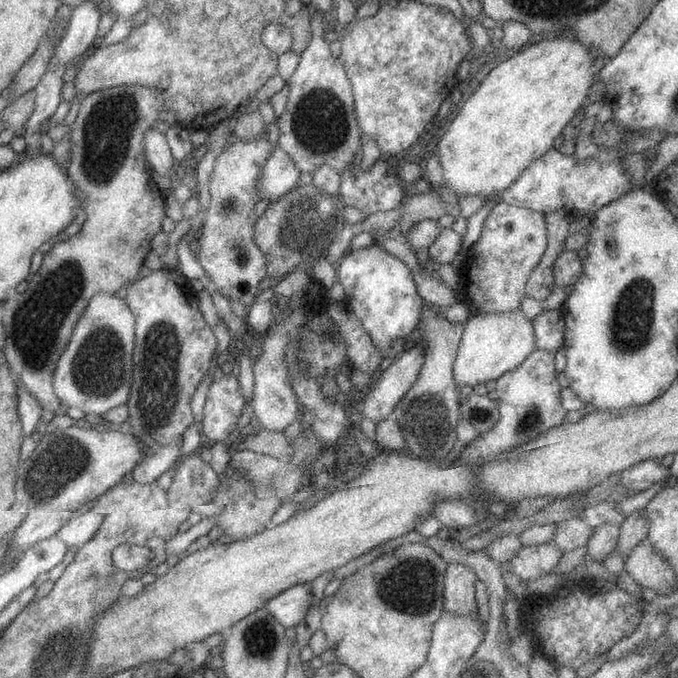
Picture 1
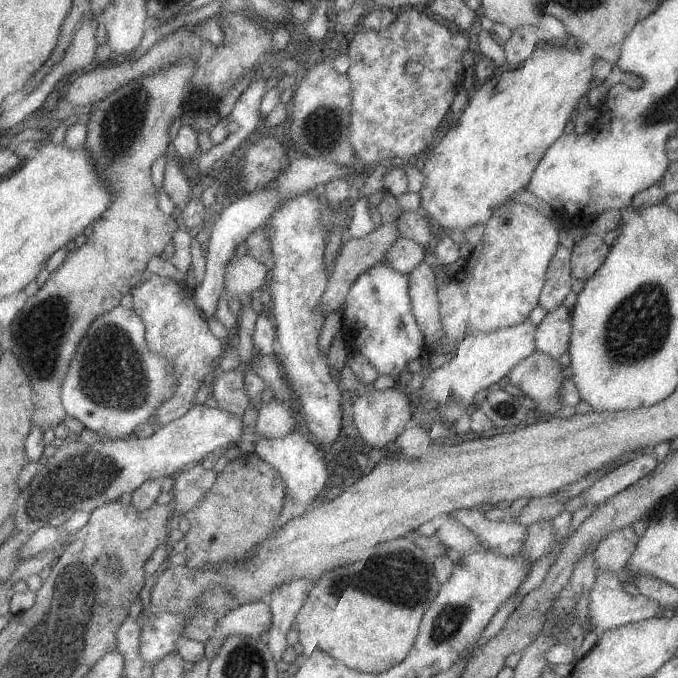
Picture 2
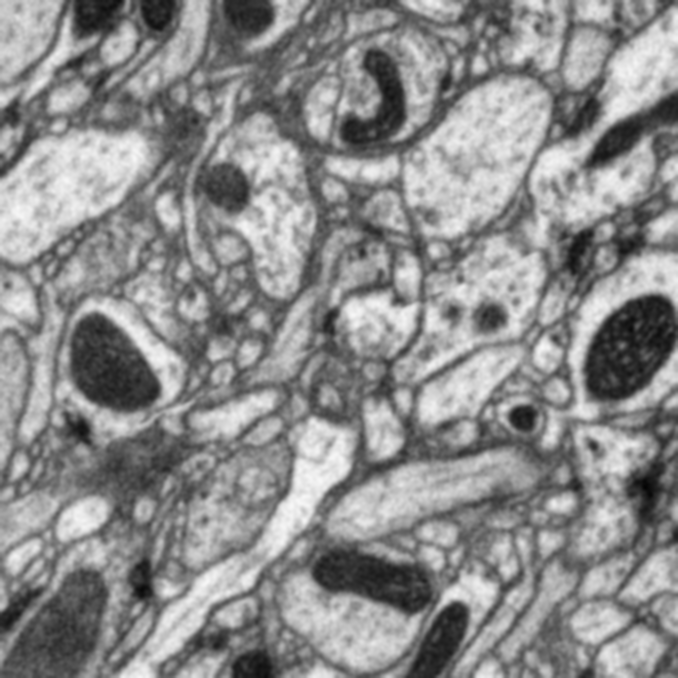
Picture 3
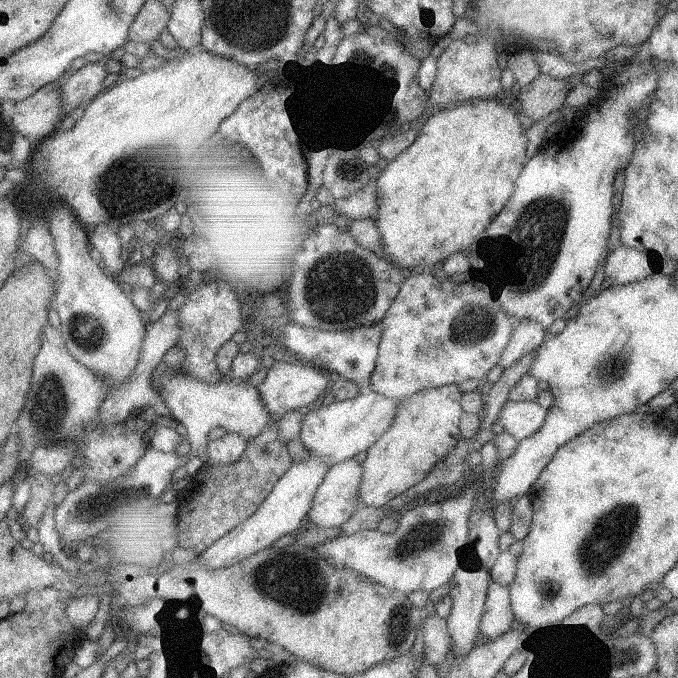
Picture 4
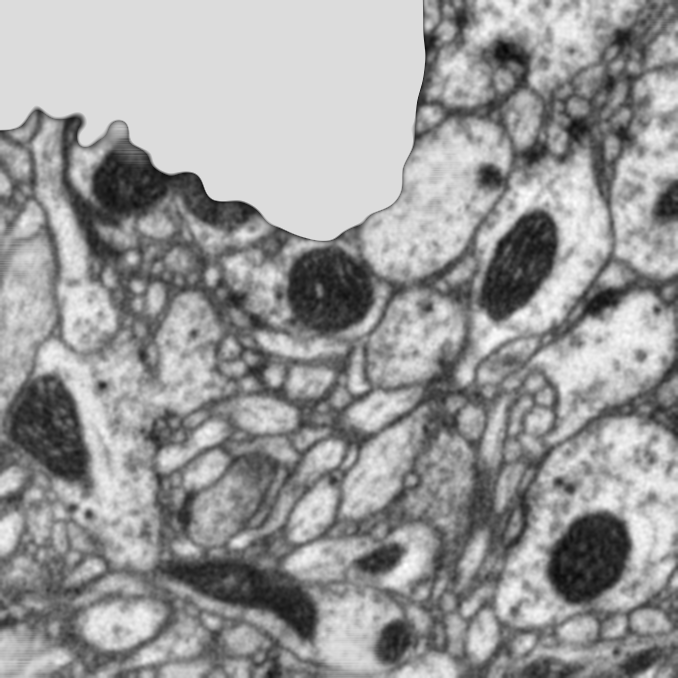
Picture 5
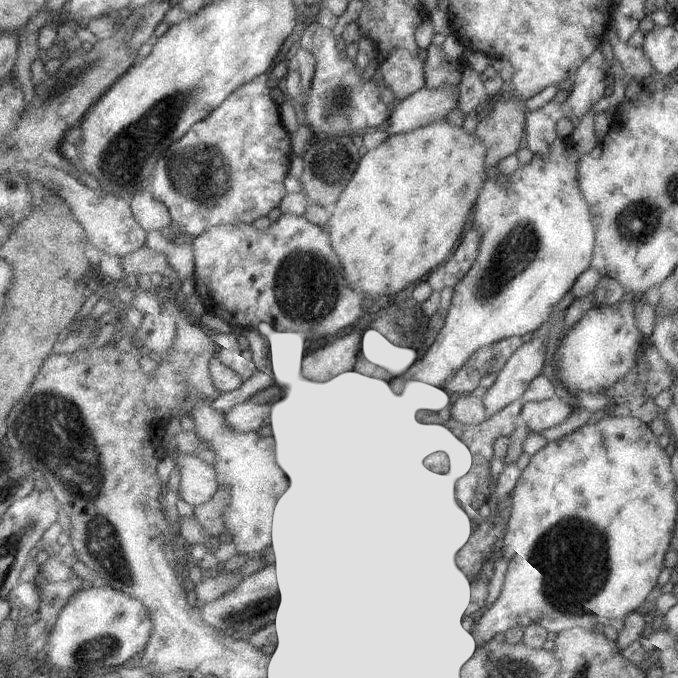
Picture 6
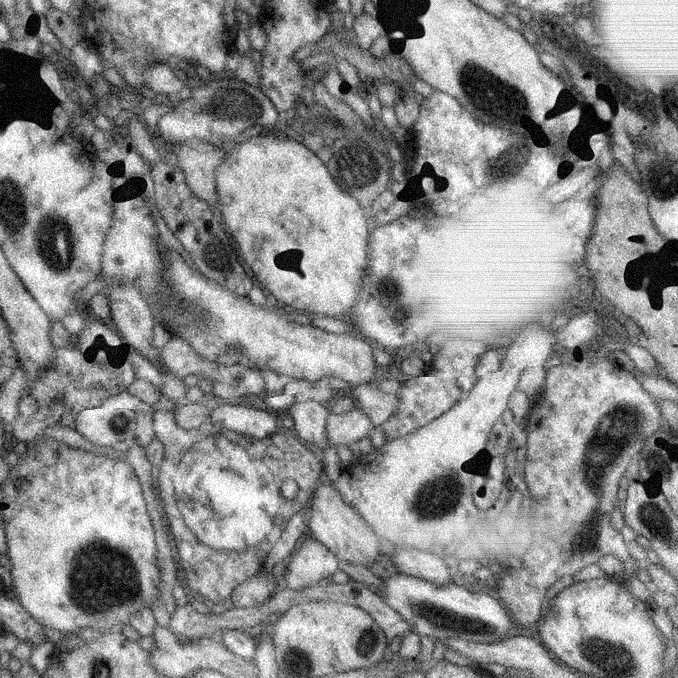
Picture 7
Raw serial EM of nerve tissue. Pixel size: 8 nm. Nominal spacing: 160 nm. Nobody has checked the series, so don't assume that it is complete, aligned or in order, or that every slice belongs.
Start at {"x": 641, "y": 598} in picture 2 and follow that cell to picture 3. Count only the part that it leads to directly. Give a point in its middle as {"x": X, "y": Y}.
{"x": 596, "y": 622}

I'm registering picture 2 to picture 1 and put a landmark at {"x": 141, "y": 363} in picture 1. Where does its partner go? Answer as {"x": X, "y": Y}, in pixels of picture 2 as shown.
{"x": 149, "y": 370}

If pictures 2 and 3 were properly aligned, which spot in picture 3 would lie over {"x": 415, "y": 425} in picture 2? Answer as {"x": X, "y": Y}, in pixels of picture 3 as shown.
{"x": 426, "y": 413}

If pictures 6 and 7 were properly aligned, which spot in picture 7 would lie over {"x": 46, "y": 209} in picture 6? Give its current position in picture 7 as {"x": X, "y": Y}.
{"x": 632, "y": 212}

